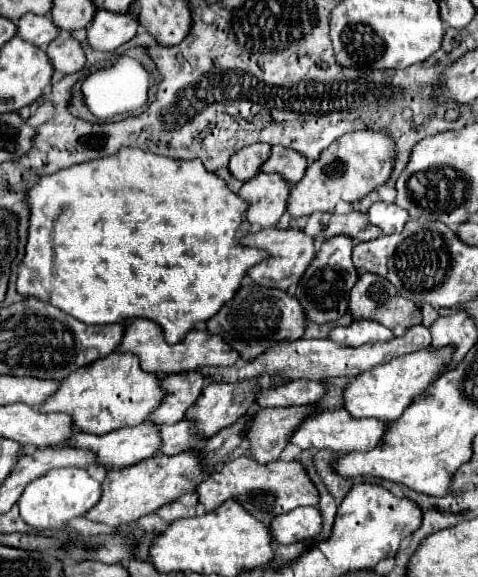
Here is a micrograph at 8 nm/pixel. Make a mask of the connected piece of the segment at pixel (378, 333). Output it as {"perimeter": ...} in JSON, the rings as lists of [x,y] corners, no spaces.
{"perimeter":[[[367,319],[361,321],[353,321],[347,327],[333,327],[329,331],[329,339],[335,339],[337,343],[345,343],[345,345],[363,345],[369,341],[389,341],[395,335],[383,327],[381,323],[373,323]]]}

